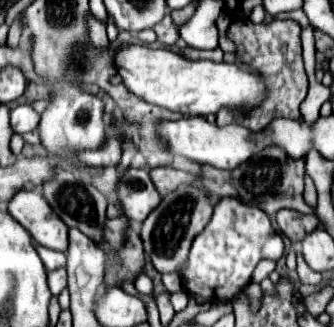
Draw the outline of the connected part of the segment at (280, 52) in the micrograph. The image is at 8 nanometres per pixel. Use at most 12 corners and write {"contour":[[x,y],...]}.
{"contour":[[234,22],[236,54],[270,86],[262,110],[220,110],[218,126],[262,132],[274,118],[302,122],[308,92],[300,24]]}

